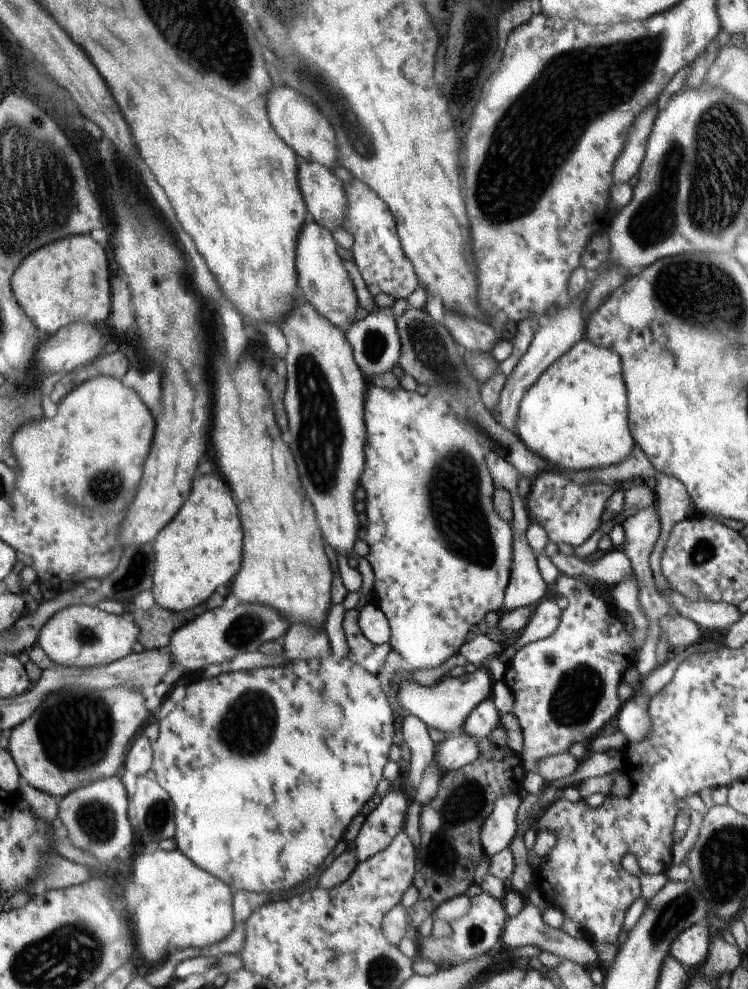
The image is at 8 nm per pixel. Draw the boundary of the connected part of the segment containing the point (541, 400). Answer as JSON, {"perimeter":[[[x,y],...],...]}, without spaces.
{"perimeter":[[[582,338],[568,352],[559,356],[522,397],[517,418],[517,437],[531,453],[560,469],[570,472],[603,469],[621,463],[634,452],[626,406],[626,388],[622,384],[618,354],[608,348],[596,348],[586,338]]]}

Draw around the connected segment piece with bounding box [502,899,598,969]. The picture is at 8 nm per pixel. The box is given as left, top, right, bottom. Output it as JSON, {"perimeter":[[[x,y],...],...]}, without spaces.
{"perimeter":[[[525,899],[520,914],[518,914],[516,918],[507,920],[502,933],[502,940],[505,944],[504,946],[513,949],[516,947],[532,945],[538,947],[545,953],[550,953],[555,957],[575,962],[587,969],[595,968],[596,962],[598,962],[596,951],[594,951],[593,946],[584,936],[572,937],[563,930],[556,931],[555,929],[552,929],[548,924],[546,924],[546,922],[544,922],[544,917],[537,914],[536,910],[538,910],[538,906],[535,906],[532,901]]]}

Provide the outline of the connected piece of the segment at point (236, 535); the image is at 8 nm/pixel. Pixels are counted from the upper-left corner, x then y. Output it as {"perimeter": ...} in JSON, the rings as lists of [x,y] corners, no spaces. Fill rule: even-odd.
{"perimeter":[[[198,476],[194,494],[190,492],[178,516],[162,528],[152,544],[155,565],[151,590],[156,605],[163,609],[182,612],[197,607],[205,603],[220,584],[236,576],[242,562],[242,526],[238,508],[218,476]]]}

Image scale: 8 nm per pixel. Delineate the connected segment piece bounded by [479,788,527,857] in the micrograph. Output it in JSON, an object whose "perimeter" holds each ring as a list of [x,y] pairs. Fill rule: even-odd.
{"perimeter":[[[524,788],[496,799],[490,816],[483,822],[479,832],[480,844],[488,857],[510,846],[509,842],[517,829],[516,813],[526,795]]]}

